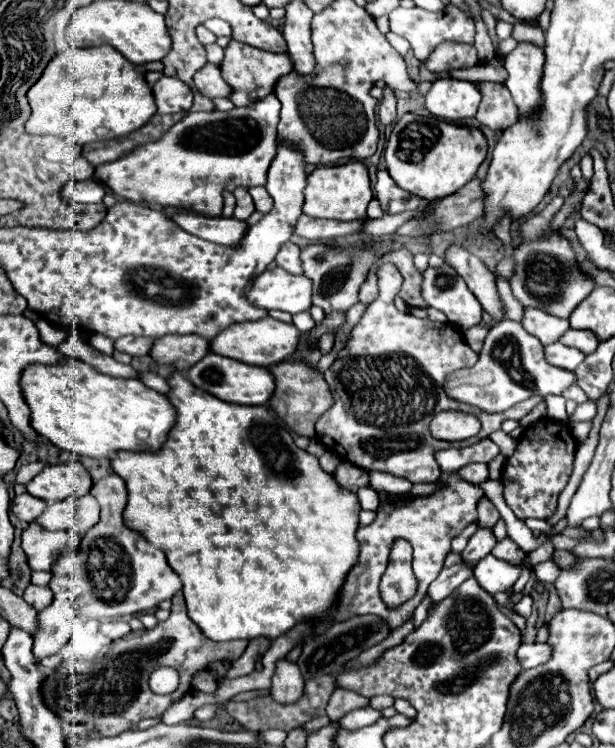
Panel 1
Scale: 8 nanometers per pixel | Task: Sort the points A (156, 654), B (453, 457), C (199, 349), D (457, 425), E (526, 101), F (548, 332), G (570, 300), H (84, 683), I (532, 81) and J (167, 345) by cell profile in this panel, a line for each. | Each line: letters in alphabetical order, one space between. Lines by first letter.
A H
B
C J
D
E I
F
G

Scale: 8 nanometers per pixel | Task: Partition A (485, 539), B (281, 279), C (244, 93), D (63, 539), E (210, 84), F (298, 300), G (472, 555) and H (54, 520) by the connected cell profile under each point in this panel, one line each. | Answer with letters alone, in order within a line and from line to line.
A G
B F
C
D
E
H

